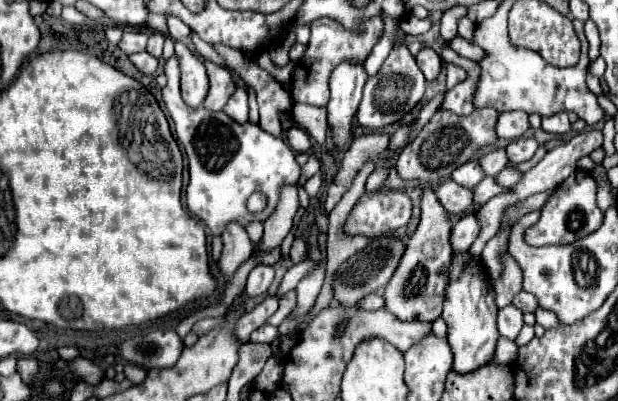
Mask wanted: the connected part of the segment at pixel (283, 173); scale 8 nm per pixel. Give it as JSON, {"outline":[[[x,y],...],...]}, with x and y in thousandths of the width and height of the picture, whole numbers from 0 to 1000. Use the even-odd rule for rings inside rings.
{"outline":[[[285,135],[265,155],[265,185],[272,204],[262,219],[262,244],[282,299],[285,349],[304,389],[304,524],[350,589],[372,549],[385,549],[392,564],[398,564],[405,549],[430,549],[450,504],[450,469],[460,459],[479,459],[485,444],[485,414],[476,374],[456,344],[427,329],[417,309],[385,309],[362,279],[301,264],[291,239],[291,160]],[[411,479],[424,479],[440,509],[430,509],[424,529],[405,529],[398,519],[398,499]]]}

